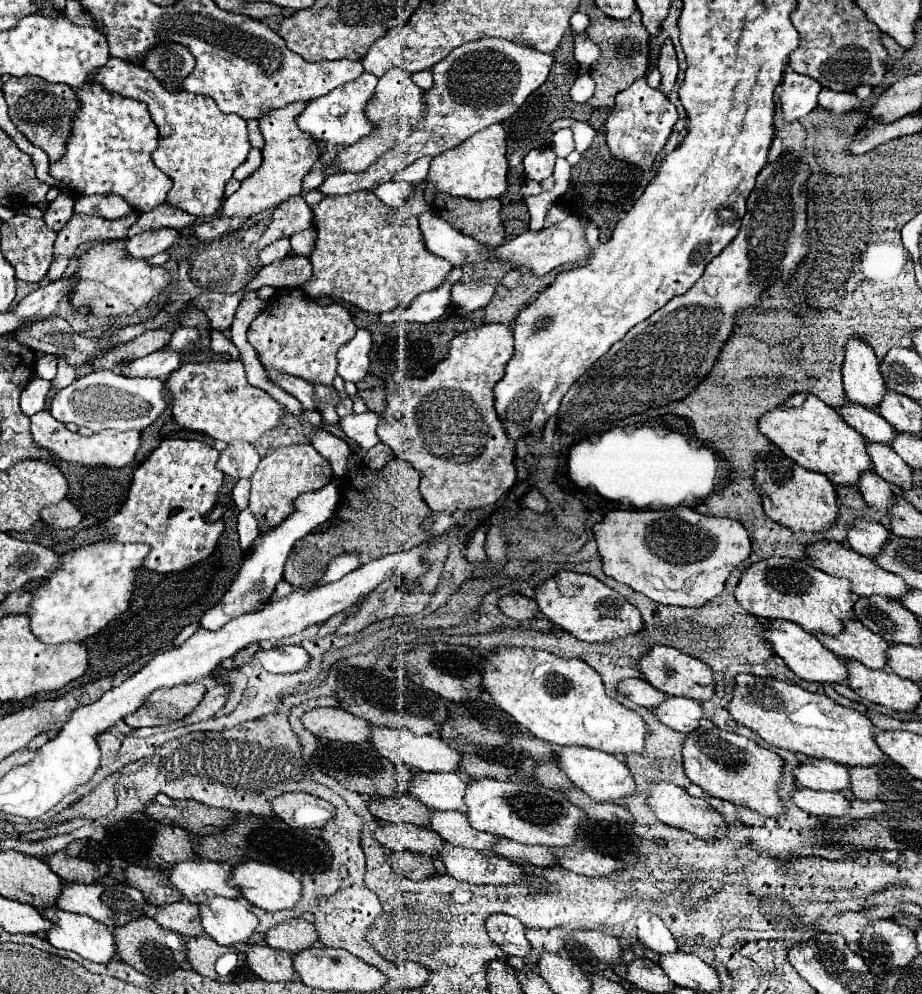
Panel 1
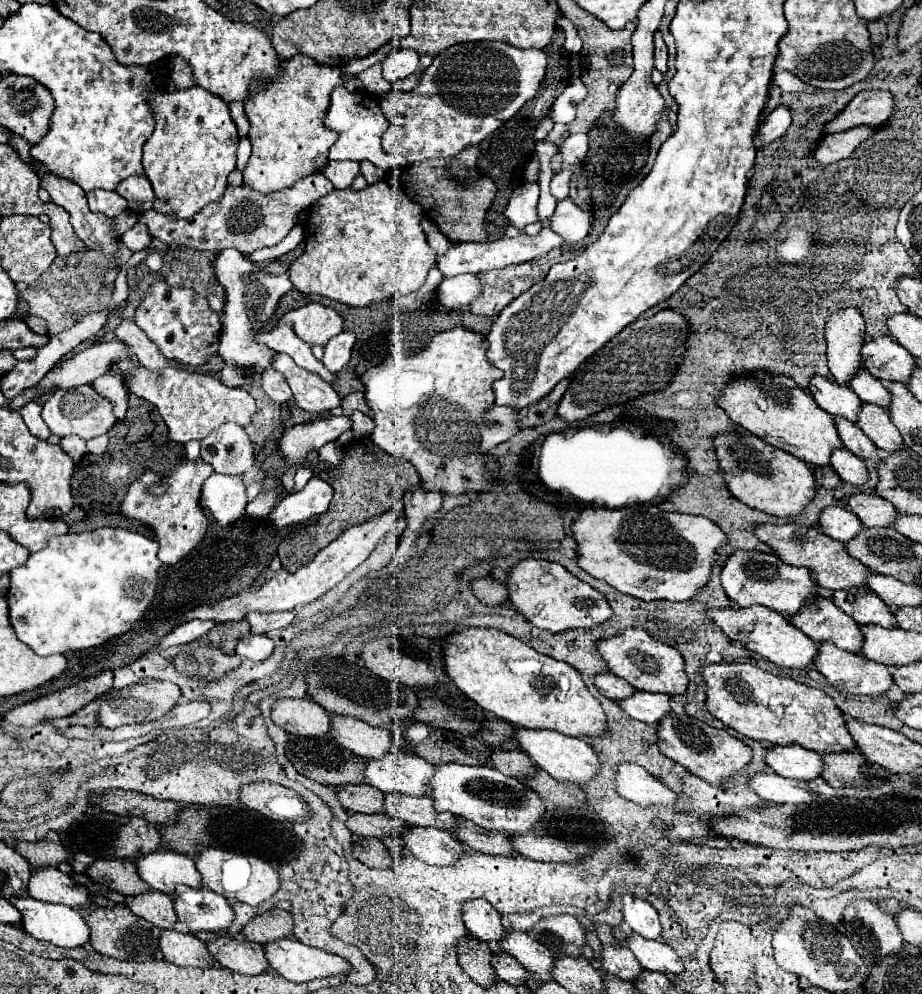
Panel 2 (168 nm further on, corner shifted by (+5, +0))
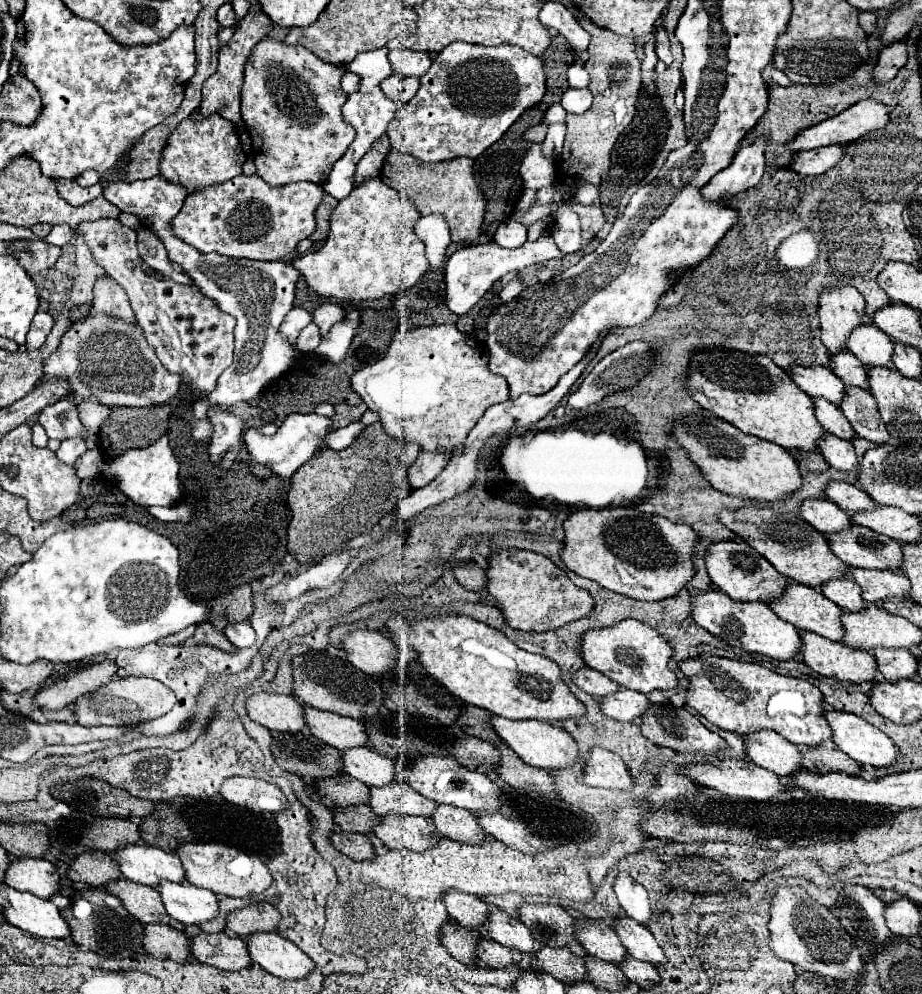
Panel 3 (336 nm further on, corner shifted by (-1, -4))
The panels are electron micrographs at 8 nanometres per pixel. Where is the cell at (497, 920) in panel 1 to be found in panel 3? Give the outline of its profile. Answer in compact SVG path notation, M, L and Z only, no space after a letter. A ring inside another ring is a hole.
M450 891L446 893L444 901L450 917L466 929L480 929L486 923L486 917L490 913L490 907L482 899L470 893Z

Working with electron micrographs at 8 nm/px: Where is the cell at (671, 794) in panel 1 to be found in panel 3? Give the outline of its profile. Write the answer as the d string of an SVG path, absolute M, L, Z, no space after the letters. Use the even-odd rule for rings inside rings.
M592 749L590 763L584 769L584 783L614 791L632 791L636 787L626 763L606 749Z

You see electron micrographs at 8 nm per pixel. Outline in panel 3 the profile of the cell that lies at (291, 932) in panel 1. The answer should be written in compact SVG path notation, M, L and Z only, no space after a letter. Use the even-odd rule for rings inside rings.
M258 903L244 907L242 911L234 911L228 915L228 929L234 931L238 937L248 939L254 933L278 931L282 915L270 903Z

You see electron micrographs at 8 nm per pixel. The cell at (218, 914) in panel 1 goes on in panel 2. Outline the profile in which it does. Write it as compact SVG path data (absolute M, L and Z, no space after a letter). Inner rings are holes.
M178 885L172 901L178 921L186 923L192 933L228 929L234 919L234 911L228 901L206 887L194 889Z

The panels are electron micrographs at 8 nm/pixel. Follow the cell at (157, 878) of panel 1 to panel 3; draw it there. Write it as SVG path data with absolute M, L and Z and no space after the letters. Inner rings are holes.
M104 851L84 853L68 869L68 879L76 883L86 883L90 887L104 887L106 883L120 877L120 865L114 861L112 855Z

